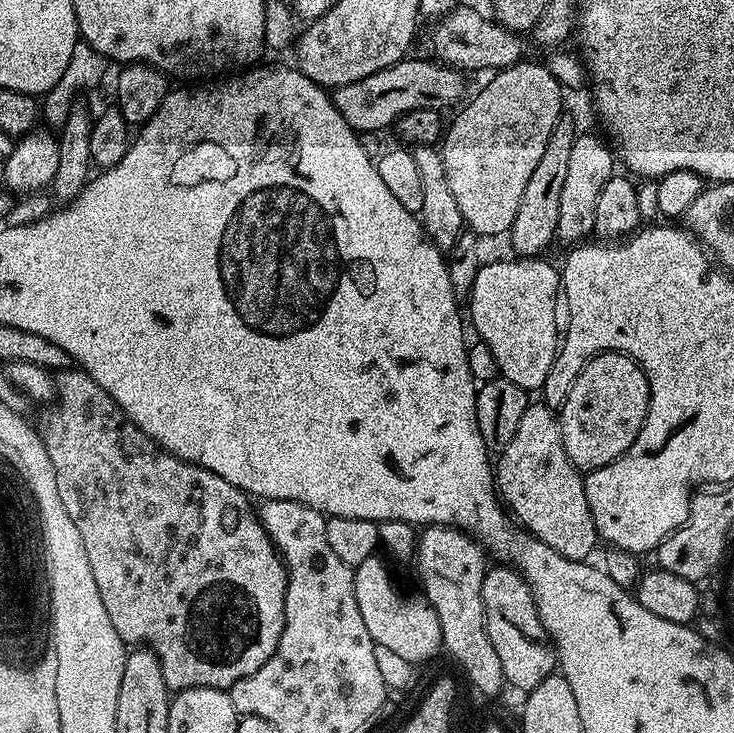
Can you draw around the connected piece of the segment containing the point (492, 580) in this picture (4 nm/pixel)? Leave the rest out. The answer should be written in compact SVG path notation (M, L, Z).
M492 566L482 578L482 606L486 618L486 634L502 662L502 674L509 685L521 688L524 694L532 691L543 680L553 675L557 667L556 649L542 626L536 609L532 587L511 566Z

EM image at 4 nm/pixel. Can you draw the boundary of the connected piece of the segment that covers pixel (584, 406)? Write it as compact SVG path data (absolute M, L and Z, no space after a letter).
M601 352L585 364L561 404L557 420L563 449L578 470L608 465L628 452L649 410L649 380L635 359L622 352Z

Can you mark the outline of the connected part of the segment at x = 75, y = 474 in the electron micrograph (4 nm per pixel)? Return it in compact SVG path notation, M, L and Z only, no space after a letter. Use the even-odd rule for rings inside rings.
M69 366L55 373L56 399L47 405L48 408L40 416L38 431L46 446L46 454L50 454L50 466L54 466L54 482L58 482L58 498L62 498L62 506L66 506L66 514L70 514L70 522L78 526L78 534L82 538L82 546L86 546L86 558L90 558L90 574L94 574L94 583L98 586L98 594L102 598L102 606L106 606L106 615L114 625L114 630L124 639L125 645L151 648L162 668L162 678L169 690L181 688L231 688L234 682L246 678L258 670L274 654L278 646L278 638L284 629L284 607L286 606L286 586L288 572L271 538L262 526L257 509L248 493L235 488L226 478L214 474L197 464L179 460L171 452L165 452L156 441L151 440L137 424L129 422L120 411L114 398L90 378L79 367Z

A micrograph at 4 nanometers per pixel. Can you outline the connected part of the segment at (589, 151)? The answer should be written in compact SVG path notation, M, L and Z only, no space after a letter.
M581 131L576 137L570 159L568 159L566 179L562 185L562 206L558 210L558 230L556 231L556 240L560 242L565 240L568 246L587 241L595 233L594 218L598 210L598 198L602 194L602 186L606 186L606 182L610 182L610 178L614 175L614 168L612 168L614 152L609 141L603 135L601 136Z

